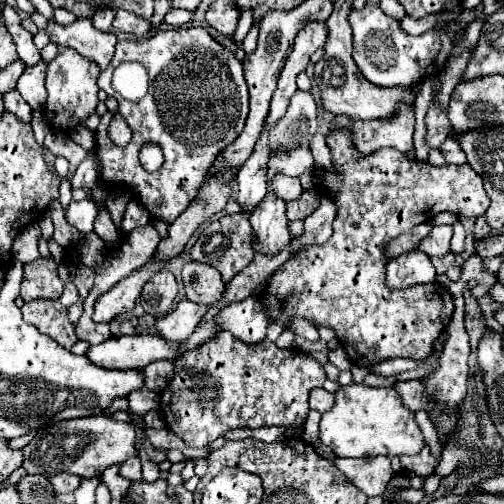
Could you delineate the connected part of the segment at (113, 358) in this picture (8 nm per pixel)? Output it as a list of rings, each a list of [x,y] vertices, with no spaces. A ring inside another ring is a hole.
[[[151,334],[117,336],[87,350],[87,358],[93,364],[109,370],[141,370],[155,360],[175,360],[177,354],[181,352],[175,342],[165,342]]]

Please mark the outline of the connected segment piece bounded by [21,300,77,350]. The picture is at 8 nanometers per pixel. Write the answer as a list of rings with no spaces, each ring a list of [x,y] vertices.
[[[33,300],[21,308],[23,320],[33,324],[43,334],[51,336],[63,348],[71,348],[77,342],[75,328],[67,320],[67,308],[57,300]]]

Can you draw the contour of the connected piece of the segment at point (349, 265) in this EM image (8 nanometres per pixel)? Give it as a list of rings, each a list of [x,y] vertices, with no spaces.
[[[329,132],[325,138],[333,168],[317,170],[317,192],[327,196],[337,206],[337,218],[333,222],[333,236],[321,246],[303,246],[293,258],[289,258],[281,268],[277,268],[267,278],[267,288],[261,296],[261,304],[265,304],[265,314],[271,322],[287,328],[295,316],[309,320],[311,324],[323,324],[335,330],[341,346],[347,350],[351,362],[355,366],[373,366],[381,360],[395,356],[409,356],[413,360],[425,358],[433,350],[433,342],[445,328],[445,322],[453,314],[453,298],[447,290],[441,290],[441,284],[417,286],[409,290],[391,290],[385,284],[385,268],[387,256],[385,248],[389,240],[411,230],[421,222],[429,222],[439,212],[453,212],[457,216],[477,218],[485,214],[489,208],[489,196],[483,188],[481,176],[469,166],[441,166],[435,168],[427,162],[411,162],[405,154],[393,148],[381,148],[369,156],[357,156],[353,148],[353,138],[349,132]]]

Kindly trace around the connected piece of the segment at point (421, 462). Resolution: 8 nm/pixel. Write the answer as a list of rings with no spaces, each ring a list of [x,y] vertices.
[[[425,444],[425,448],[417,456],[399,456],[399,458],[401,458],[401,468],[407,472],[413,472],[417,476],[433,474],[439,464],[439,460],[431,454],[429,444]]]

